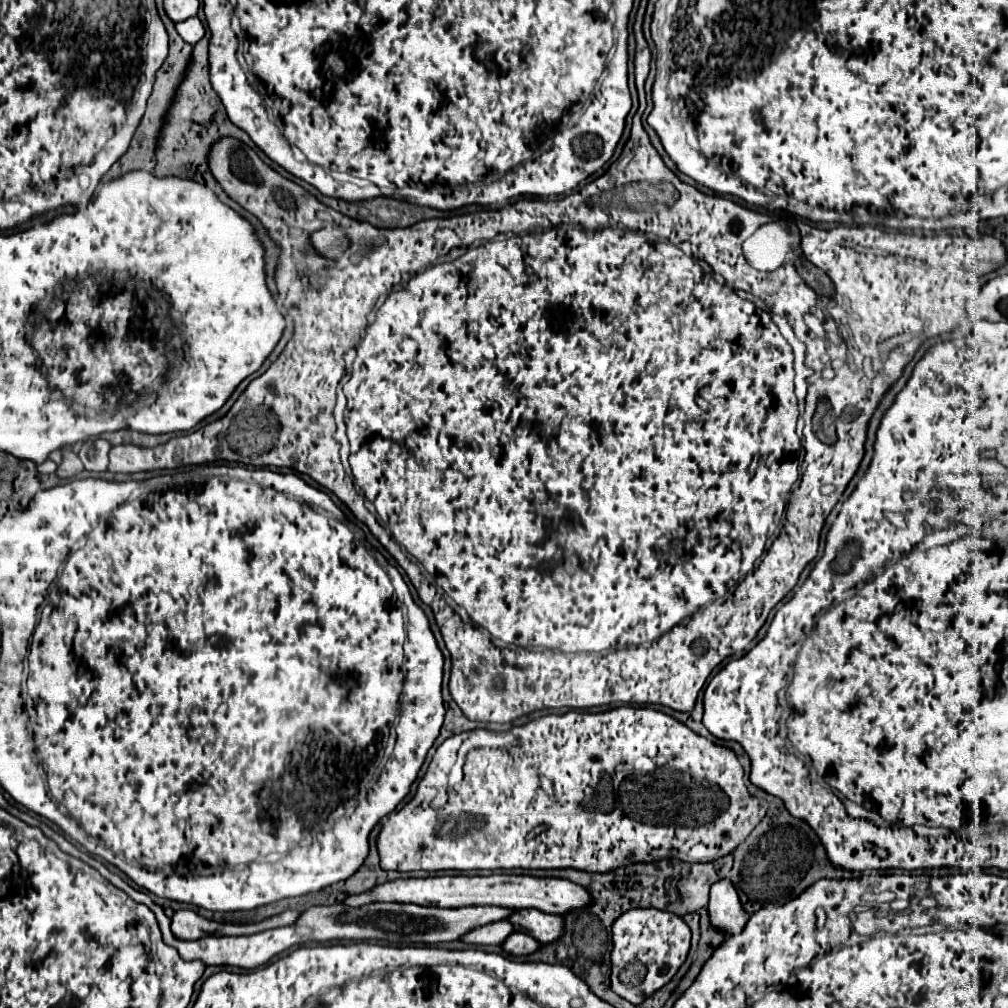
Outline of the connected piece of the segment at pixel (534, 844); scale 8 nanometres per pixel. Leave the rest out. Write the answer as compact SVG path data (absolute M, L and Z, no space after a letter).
M624 705L624 707L608 709L608 711L602 711L602 713L570 711L570 713L564 713L564 715L544 715L540 719L526 723L524 727L514 727L514 729L508 731L508 737L504 741L506 749L502 749L502 747L476 749L476 753L480 753L480 755L474 761L468 759L468 763L464 765L464 779L458 785L458 789L448 789L446 791L448 799L436 801L438 793L444 793L444 789L448 786L448 775L456 762L458 750L468 738L468 735L469 733L453 735L436 749L426 774L422 781L418 783L418 791L412 797L412 801L408 801L400 811L392 813L386 819L386 823L380 827L376 847L378 847L378 855L380 855L380 867L384 871L408 873L408 871L448 871L448 869L450 871L472 871L472 869L490 869L490 871L496 871L496 869L580 869L580 871L588 871L588 873L608 873L608 871L614 871L622 865L632 865L632 861L660 861L660 859L672 859L672 857L678 857L680 861L682 859L698 861L698 857L692 857L694 845L704 845L704 847L716 849L714 859L720 859L720 857L732 853L752 833L752 829L758 825L758 821L762 821L762 817L766 815L766 801L756 799L748 793L744 779L742 779L744 777L742 765L738 763L732 749L720 747L720 745L712 743L710 739L696 735L686 725L678 723L670 715L656 711L656 709Z

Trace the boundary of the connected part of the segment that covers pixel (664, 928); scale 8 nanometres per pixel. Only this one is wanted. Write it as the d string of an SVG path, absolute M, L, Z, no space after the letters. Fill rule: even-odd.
M630 909L620 915L612 929L612 991L638 1005L664 987L686 961L690 949L690 927L682 917L658 909Z

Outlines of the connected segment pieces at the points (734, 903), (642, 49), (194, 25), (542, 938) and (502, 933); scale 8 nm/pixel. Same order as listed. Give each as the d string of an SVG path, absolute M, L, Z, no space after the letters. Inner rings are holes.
M722 879L712 885L708 901L708 917L710 925L716 925L718 931L728 935L736 935L744 929L750 915L742 909L738 893L730 881Z
M640 25L638 27L634 27L636 31L636 55L634 55L634 73L636 73L636 87L638 87L638 91L644 91L644 79L648 77L648 73L650 73L650 59L652 59L652 55L650 55L650 49L648 49L648 43L646 43L646 39L644 39L644 35L642 35L642 29L640 29Z
M190 17L190 19L182 21L182 23L176 23L176 31L190 45L196 45L204 37L204 27L202 27L198 17Z
M520 909L520 911L514 911L514 915L510 915L508 921L518 931L532 935L536 941L544 945L562 937L562 917L560 915L548 915L538 909Z
M498 921L470 931L468 935L462 937L462 941L478 945L502 945L510 933L514 933L514 927L508 925L508 921Z

